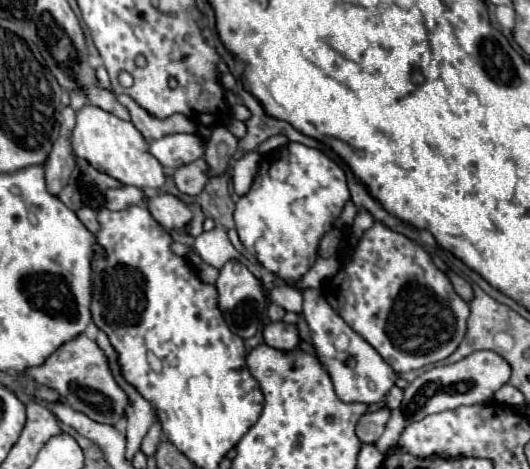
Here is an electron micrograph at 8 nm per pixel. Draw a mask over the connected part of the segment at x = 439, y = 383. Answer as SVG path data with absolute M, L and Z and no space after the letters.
M475 351L467 357L463 357L457 363L443 365L443 367L433 367L425 373L421 373L413 383L403 393L403 403L397 411L391 411L391 419L397 421L399 435L401 431L413 423L423 419L427 413L439 413L447 409L455 409L461 405L471 405L471 403L487 403L495 391L499 391L505 383L509 383L511 377L511 365L495 351Z

